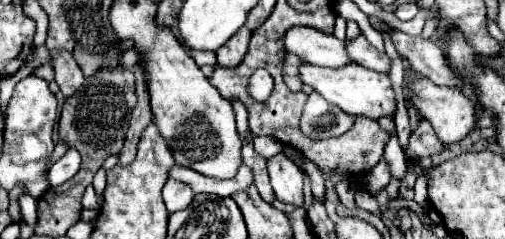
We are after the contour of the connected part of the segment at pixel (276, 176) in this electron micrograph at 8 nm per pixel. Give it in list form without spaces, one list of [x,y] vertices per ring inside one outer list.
[[[279,153],[267,161],[271,187],[275,191],[275,197],[283,203],[303,207],[303,171],[285,157],[285,153]]]

